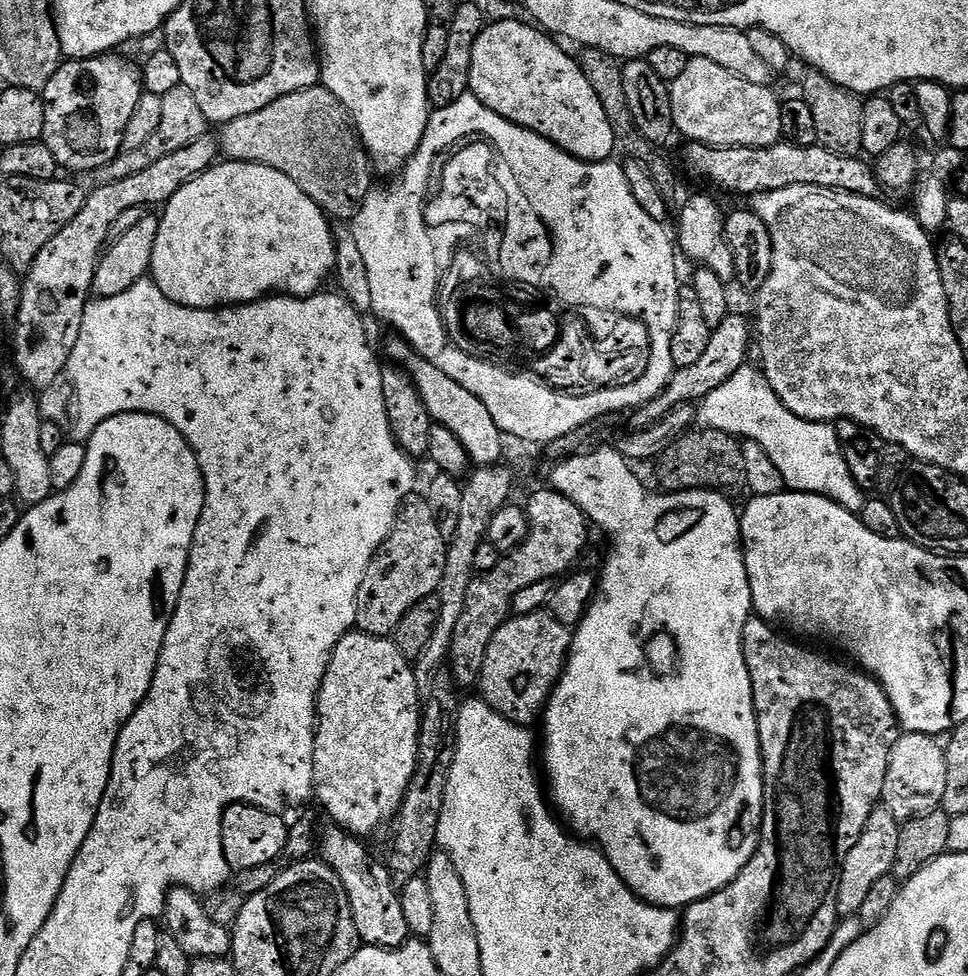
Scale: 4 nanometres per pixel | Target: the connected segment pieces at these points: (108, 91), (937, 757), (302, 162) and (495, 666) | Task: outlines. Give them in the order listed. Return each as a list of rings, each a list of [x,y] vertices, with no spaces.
[[[120,54],[93,60],[65,59],[42,90],[44,135],[42,143],[61,169],[92,172],[112,163],[122,152],[123,132],[134,115],[142,93],[142,72]]]
[[[908,732],[891,745],[886,766],[886,782],[882,786],[883,811],[898,822],[916,820],[937,811],[944,803],[948,757],[939,739],[923,732]]]
[[[322,86],[286,94],[254,114],[240,116],[237,120],[223,125],[219,132],[218,148],[223,155],[225,152],[228,160],[241,160],[247,164],[270,166],[286,174],[286,178],[290,178],[290,182],[294,182],[298,190],[302,190],[302,194],[309,196],[324,213],[337,221],[351,221],[373,189],[371,187],[373,173],[358,143],[358,137],[350,127],[350,121],[344,109],[340,107],[340,103]]]
[[[541,610],[525,616],[512,616],[504,621],[504,625],[490,638],[490,646],[486,650],[486,658],[482,662],[482,670],[478,681],[479,695],[504,719],[532,726],[537,723],[543,713],[556,684],[564,673],[564,665],[568,663],[568,652],[572,648],[573,633],[565,624],[560,624],[552,617],[551,612]]]

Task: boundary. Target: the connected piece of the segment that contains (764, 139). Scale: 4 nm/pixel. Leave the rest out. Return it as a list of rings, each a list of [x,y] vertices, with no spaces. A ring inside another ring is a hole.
[[[691,58],[682,74],[674,78],[668,89],[675,131],[681,132],[687,139],[686,141],[706,144],[709,148],[768,148],[772,144],[781,143],[781,101],[776,100],[771,90],[771,87],[744,81],[708,58]]]

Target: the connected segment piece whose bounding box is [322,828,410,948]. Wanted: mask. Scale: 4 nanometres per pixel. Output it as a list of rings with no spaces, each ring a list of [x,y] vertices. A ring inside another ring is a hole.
[[[335,829],[331,834],[330,840],[322,844],[322,852],[324,848],[324,860],[332,866],[338,876],[344,876],[346,880],[350,878],[350,890],[352,892],[358,892],[354,902],[358,904],[358,912],[351,910],[351,923],[354,927],[355,935],[360,939],[363,934],[368,934],[361,941],[367,947],[378,948],[398,948],[404,943],[407,943],[410,933],[408,931],[407,922],[403,914],[403,906],[399,893],[394,890],[390,893],[390,910],[388,906],[382,904],[380,900],[380,892],[370,892],[370,890],[362,890],[360,888],[360,867],[367,863],[366,852],[361,844],[361,839],[355,838],[353,835],[344,832],[343,829]],[[370,920],[372,920],[372,928],[362,928],[362,926],[370,926]]]

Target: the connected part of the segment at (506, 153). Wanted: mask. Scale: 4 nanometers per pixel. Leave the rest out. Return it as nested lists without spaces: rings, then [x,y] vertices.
[[[471,94],[458,98],[457,102],[452,102],[450,106],[437,108],[429,115],[426,134],[450,132],[459,134],[462,140],[468,140],[470,136],[485,136],[500,151],[499,159],[506,159],[514,166],[524,192],[531,197],[532,204],[535,204],[540,215],[548,220],[556,234],[552,280],[556,280],[556,288],[560,288],[563,297],[567,297],[572,303],[573,309],[582,310],[588,304],[597,304],[609,307],[610,310],[641,316],[654,333],[653,357],[671,357],[672,332],[680,314],[682,295],[680,280],[676,277],[678,254],[674,249],[674,240],[669,229],[667,232],[661,221],[650,218],[650,214],[646,214],[646,210],[638,206],[630,190],[630,182],[626,182],[624,164],[615,159],[579,160],[538,133],[531,132],[529,128],[512,124],[506,118],[494,114],[494,110],[487,108],[477,96]]]

